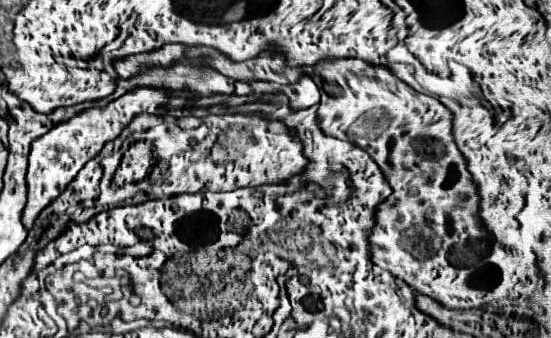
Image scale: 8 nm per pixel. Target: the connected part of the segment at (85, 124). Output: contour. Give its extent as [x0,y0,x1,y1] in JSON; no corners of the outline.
[22,88,186,230]

